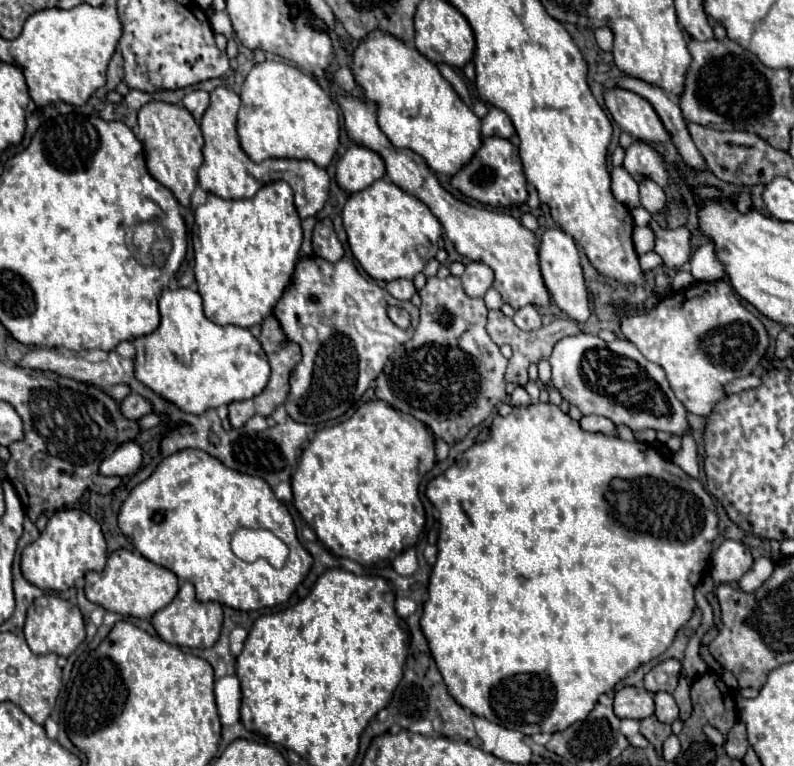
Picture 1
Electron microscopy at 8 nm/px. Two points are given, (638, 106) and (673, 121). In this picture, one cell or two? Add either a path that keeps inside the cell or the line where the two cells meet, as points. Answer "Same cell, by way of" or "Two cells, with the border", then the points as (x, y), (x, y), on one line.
Two cells, with the border (629, 89), (640, 95), (640, 97), (647, 99), (650, 105), (654, 107), (654, 111), (658, 113), (662, 120), (662, 125), (670, 134), (670, 141)

